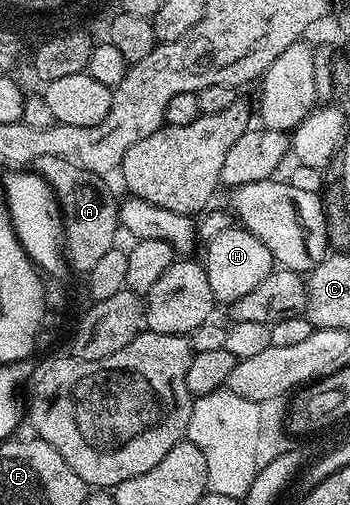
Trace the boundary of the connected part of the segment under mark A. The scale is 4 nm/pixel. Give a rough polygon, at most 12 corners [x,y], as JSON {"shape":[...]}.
{"shape":[[64,157],[32,171],[62,211],[66,262],[90,271],[119,242],[105,178]]}

